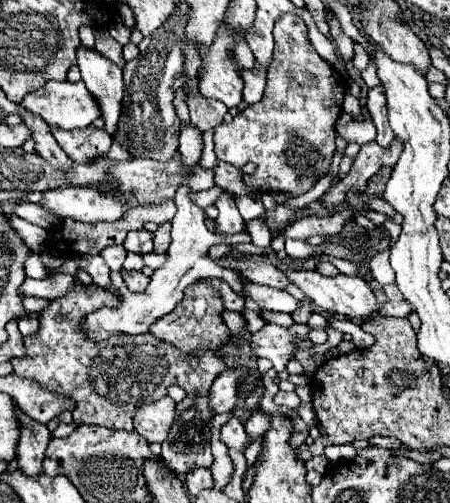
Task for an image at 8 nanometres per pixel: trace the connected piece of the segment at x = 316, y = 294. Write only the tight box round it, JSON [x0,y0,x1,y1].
[286,270,378,318]

